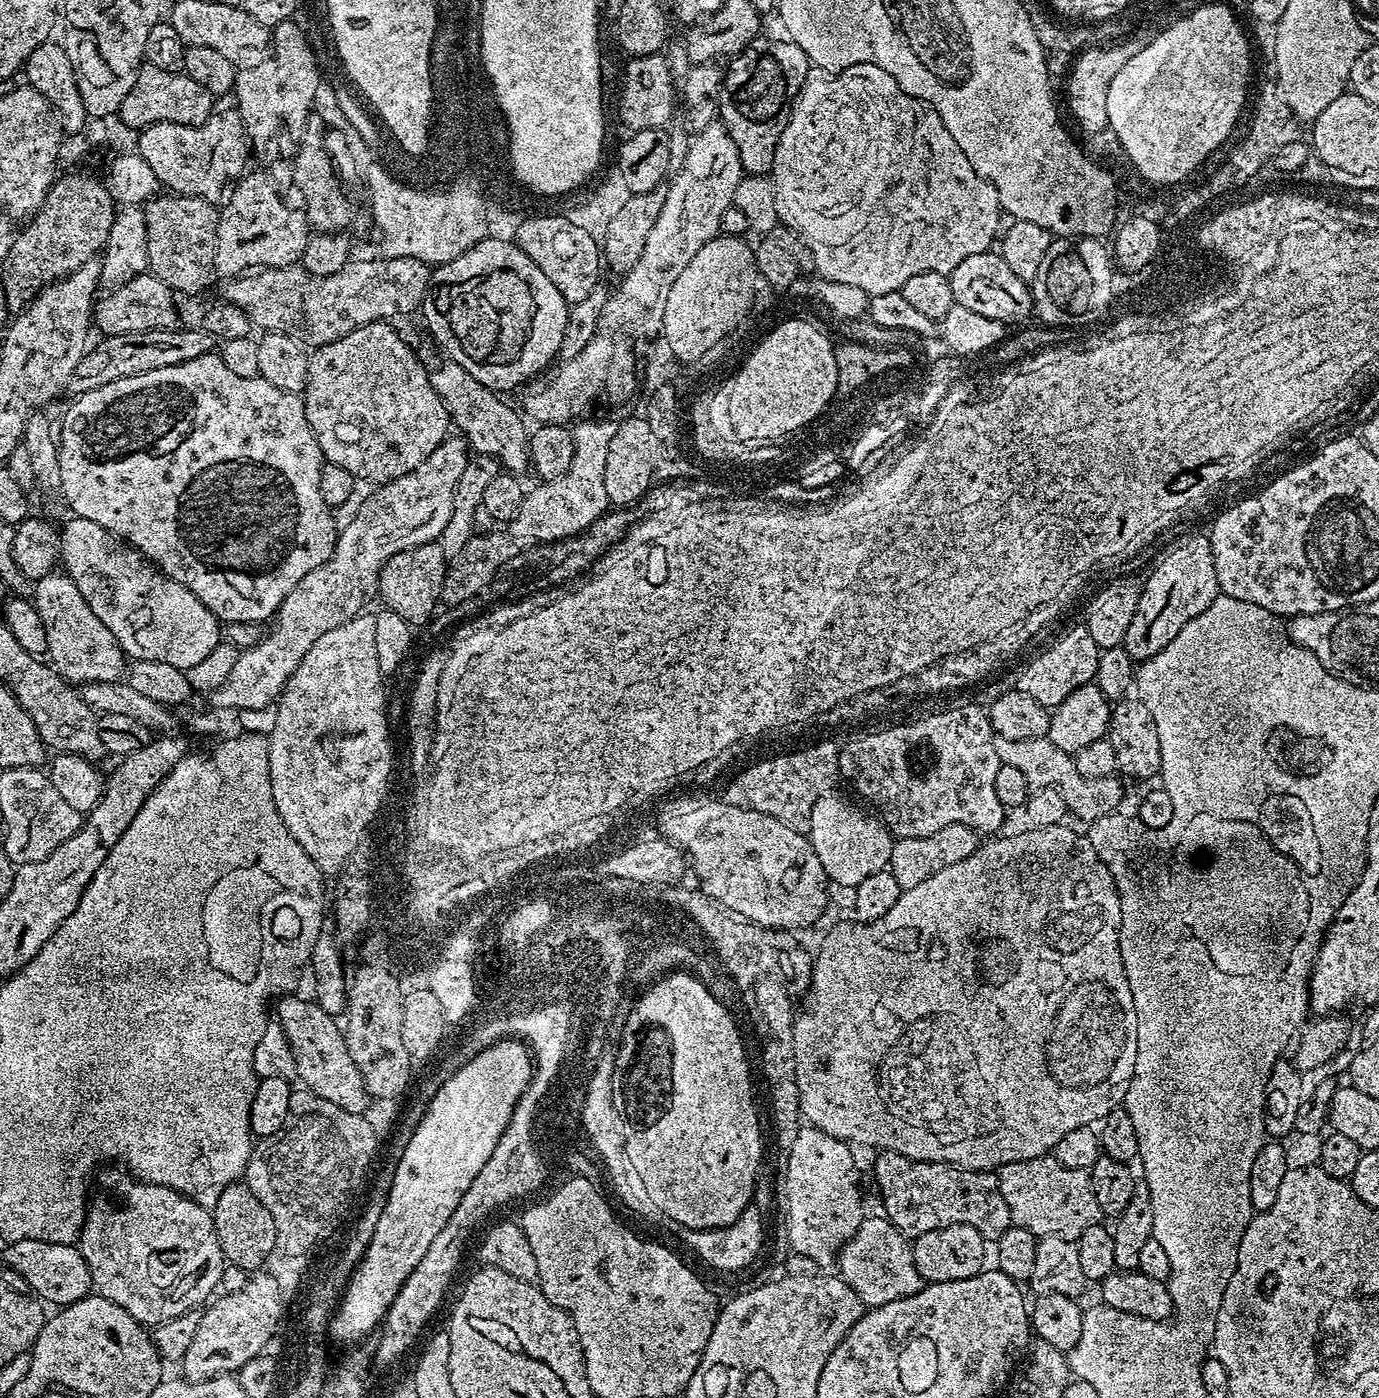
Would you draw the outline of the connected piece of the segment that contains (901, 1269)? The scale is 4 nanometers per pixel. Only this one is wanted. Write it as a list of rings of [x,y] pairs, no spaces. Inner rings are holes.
[[[865,1215],[863,1222],[854,1230],[854,1234],[844,1243],[838,1257],[838,1275],[846,1281],[850,1290],[858,1294],[861,1304],[868,1308],[877,1308],[886,1302],[918,1294],[922,1281],[914,1266],[912,1244],[909,1237],[903,1236],[883,1215]]]

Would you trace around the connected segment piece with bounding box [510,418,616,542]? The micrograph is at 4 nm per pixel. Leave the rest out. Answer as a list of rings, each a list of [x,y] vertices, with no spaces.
[[[585,419],[572,428],[574,438],[574,462],[570,470],[562,474],[562,478],[554,478],[547,482],[537,483],[537,488],[529,487],[524,493],[522,507],[518,515],[510,522],[510,529],[520,542],[551,542],[565,540],[594,523],[602,513],[609,511],[610,505],[606,498],[606,453],[610,450],[610,438],[614,438],[616,424],[607,424],[604,420]]]

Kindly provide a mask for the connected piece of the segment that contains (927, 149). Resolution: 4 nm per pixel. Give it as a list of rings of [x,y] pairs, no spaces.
[[[855,64],[835,74],[812,74],[805,80],[796,99],[792,101],[792,110],[788,114],[788,125],[782,130],[782,138],[774,150],[774,166],[770,173],[774,186],[778,218],[785,228],[791,228],[810,253],[810,264],[817,268],[823,279],[832,282],[846,282],[846,286],[858,286],[866,290],[869,297],[879,298],[891,292],[901,291],[914,274],[930,274],[937,272],[948,276],[966,258],[973,254],[989,251],[997,243],[1000,232],[1000,199],[998,190],[989,180],[984,180],[970,166],[970,158],[962,154],[962,146],[954,142],[950,130],[946,130],[946,122],[938,118],[938,114],[926,102],[906,94],[882,66],[873,64]]]

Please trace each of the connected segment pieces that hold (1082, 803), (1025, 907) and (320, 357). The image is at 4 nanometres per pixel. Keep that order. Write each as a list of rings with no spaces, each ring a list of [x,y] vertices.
[[[993,735],[992,741],[1000,761],[1010,766],[1018,766],[1018,770],[1022,770],[1029,786],[1058,790],[1058,794],[1062,794],[1068,811],[1073,817],[1076,815],[1078,819],[1084,820],[1083,822],[1091,822],[1103,816],[1111,816],[1119,809],[1116,807],[1124,796],[1119,775],[1086,778],[1078,774],[1072,756],[1058,750],[1058,746],[1054,746],[1046,738],[1026,738],[1026,742],[1010,742],[1010,738]]]
[[[1067,823],[1046,826],[1045,828],[1032,828],[1025,836],[1004,836],[988,838],[980,847],[970,854],[970,858],[962,858],[962,862],[954,862],[954,866],[946,866],[946,870],[938,870],[938,874],[930,874],[926,882],[918,882],[918,886],[905,888],[901,891],[898,902],[869,924],[851,922],[840,924],[832,928],[824,936],[820,949],[815,949],[812,962],[812,986],[806,993],[808,999],[808,1012],[795,1017],[793,1022],[794,1038],[794,1066],[796,1067],[796,1080],[798,1098],[800,1099],[800,1115],[811,1127],[823,1132],[834,1140],[842,1140],[849,1145],[865,1144],[868,1148],[897,1152],[911,1160],[929,1160],[952,1164],[955,1168],[974,1168],[977,1170],[999,1170],[1004,1164],[1022,1162],[1030,1158],[1038,1158],[1051,1153],[1054,1145],[1070,1130],[1078,1130],[1078,1126],[1095,1125],[1104,1119],[1110,1110],[1121,1107],[1124,1095],[1128,1089],[1128,1080],[1134,1074],[1134,1058],[1138,1054],[1138,1018],[1134,1014],[1134,997],[1130,994],[1130,982],[1126,982],[1126,970],[1122,970],[1122,954],[1118,950],[1118,930],[1120,929],[1120,903],[1116,894],[1116,887],[1106,870],[1106,866],[1094,854],[1094,846],[1090,846],[1087,835],[1075,832],[1068,828]]]
[[[388,322],[367,324],[361,328],[350,330],[350,334],[338,338],[338,342],[330,342],[326,346],[315,349],[308,357],[306,386],[302,393],[306,418],[310,422],[310,430],[314,430],[314,438],[318,442],[325,461],[334,466],[343,466],[345,470],[350,470],[350,474],[354,474],[357,480],[371,480],[377,486],[410,473],[410,470],[414,470],[416,466],[425,462],[431,452],[437,450],[439,444],[450,435],[450,417],[442,398],[432,389],[432,377],[429,369],[427,367],[424,369],[424,364],[416,357],[415,350],[392,327],[393,325]]]

